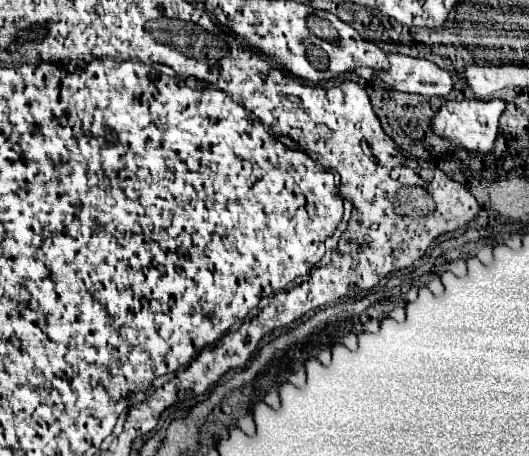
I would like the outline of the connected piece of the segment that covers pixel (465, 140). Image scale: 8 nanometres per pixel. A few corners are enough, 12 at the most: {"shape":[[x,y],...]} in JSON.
{"shape":[[450,100],[430,128],[450,144],[490,154],[504,100]]}

